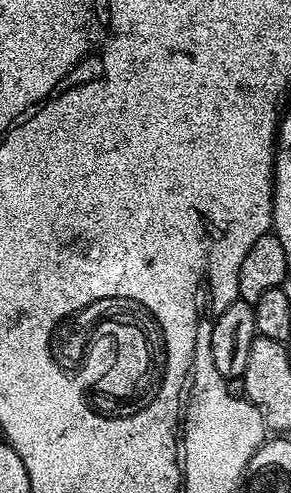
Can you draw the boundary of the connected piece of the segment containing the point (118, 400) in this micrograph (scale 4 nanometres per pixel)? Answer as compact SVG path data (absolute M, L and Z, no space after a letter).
M128 298L97 300L63 319L51 335L51 355L57 365L78 381L88 403L98 413L108 416L130 416L149 408L156 387L147 386L147 382L154 383L167 370L167 347L163 345L155 318L140 302Z

